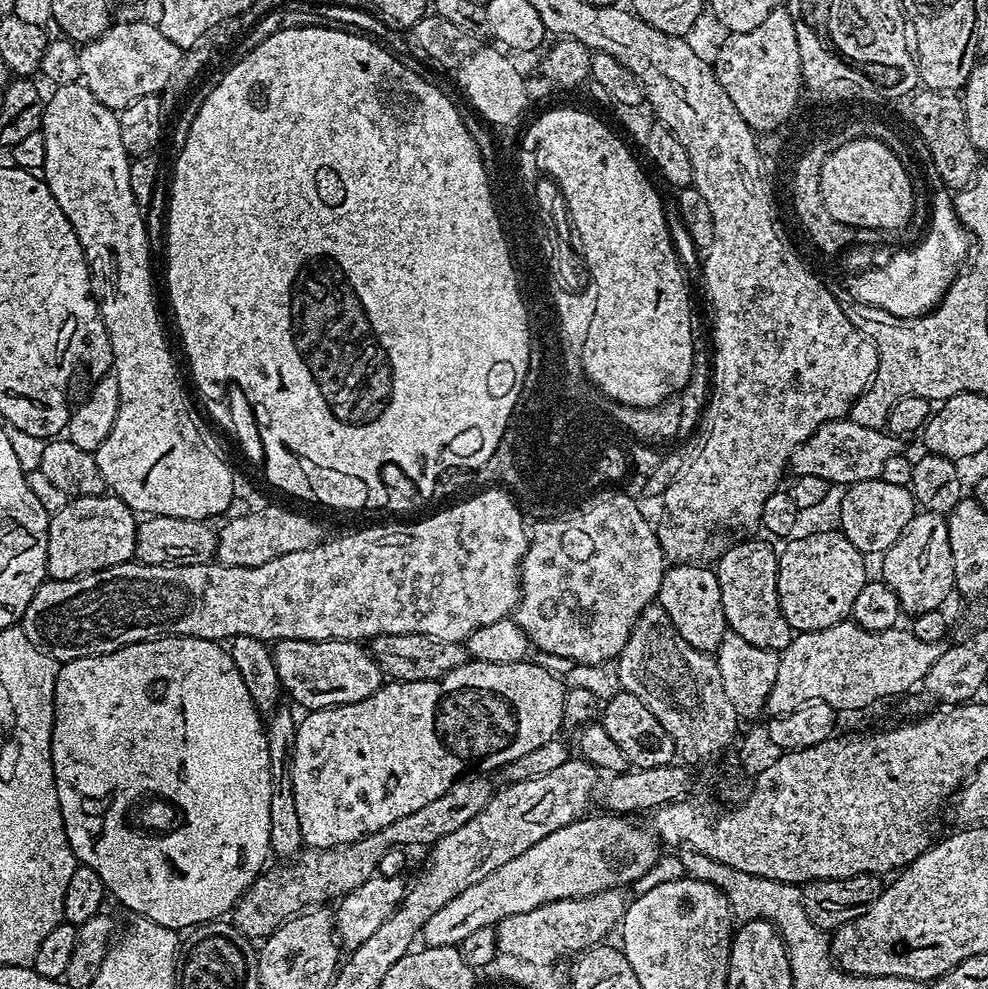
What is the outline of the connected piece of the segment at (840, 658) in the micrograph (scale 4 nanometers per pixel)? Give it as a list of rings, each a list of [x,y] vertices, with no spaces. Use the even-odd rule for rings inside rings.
[[[845,622],[826,626],[826,630],[797,632],[779,653],[778,674],[768,695],[769,717],[785,716],[798,706],[824,700],[837,713],[856,712],[868,708],[875,700],[900,696],[923,681],[924,675],[938,662],[940,644],[914,638],[907,627],[871,632],[862,626]]]

